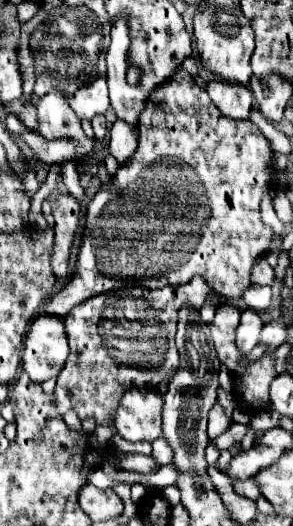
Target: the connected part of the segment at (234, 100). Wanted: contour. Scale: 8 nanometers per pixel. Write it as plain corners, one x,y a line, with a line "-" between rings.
210,79
208,85
208,95
212,103
232,119
248,119
250,109
254,107
252,103
252,91
248,87
240,87
234,81
224,81
224,79

